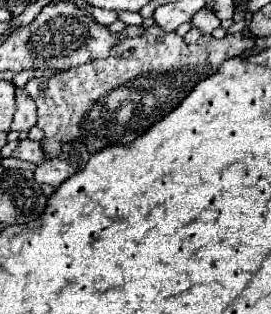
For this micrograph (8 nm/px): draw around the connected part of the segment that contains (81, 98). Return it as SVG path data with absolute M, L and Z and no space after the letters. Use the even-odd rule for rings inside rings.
M157 24L149 26L143 36L137 38L125 38L117 46L113 46L113 52L105 60L93 60L83 66L57 72L53 76L41 76L27 82L25 90L37 104L37 126L45 132L41 140L41 148L45 158L55 158L61 152L61 144L71 140L81 140L87 144L87 150L93 154L101 150L103 146L111 144L129 144L137 136L141 136L143 130L151 126L151 122L163 118L165 112L173 110L191 90L197 82L205 80L209 74L213 74L221 62L239 56L255 46L255 38L245 38L243 34L227 34L225 38L217 40L211 34L205 34L195 44L185 44L183 38L177 32L165 32Z

